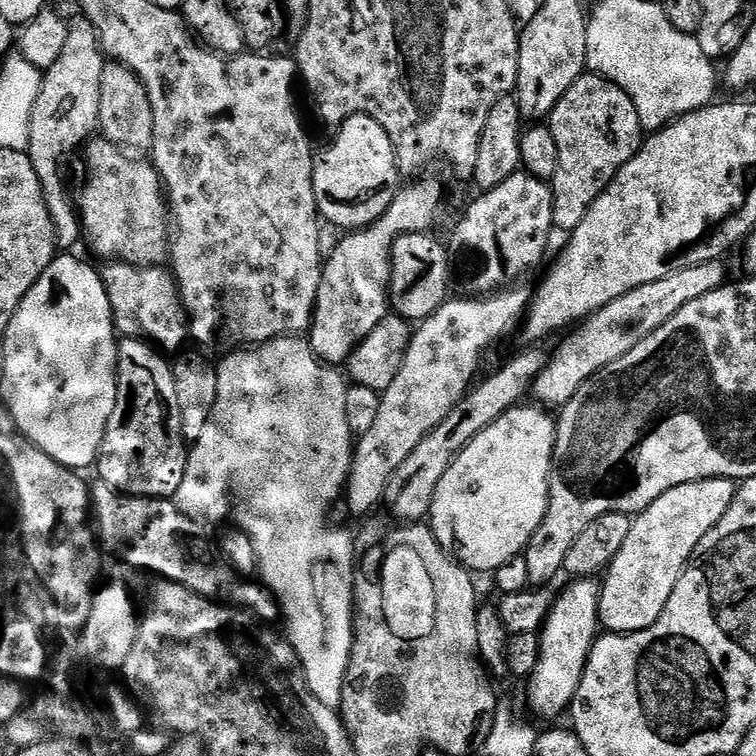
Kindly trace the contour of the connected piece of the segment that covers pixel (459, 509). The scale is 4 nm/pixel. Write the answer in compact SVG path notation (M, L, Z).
M517 406L510 409L506 414L502 414L502 418L498 418L490 426L486 426L486 430L482 430L482 434L478 434L470 443L465 446L462 451L457 454L453 463L446 470L446 474L437 482L435 492L432 498L432 506L430 511L431 531L435 533L436 539L440 542L440 547L445 550L454 551L454 556L463 567L471 570L473 573L492 572L495 568L500 568L503 564L508 564L512 559L519 557L521 553L527 549L528 544L532 541L532 535L539 530L542 522L548 513L548 495L552 490L552 474L554 471L554 457L556 455L556 428L557 421L547 416L545 409L540 406L536 408L524 408L525 406Z

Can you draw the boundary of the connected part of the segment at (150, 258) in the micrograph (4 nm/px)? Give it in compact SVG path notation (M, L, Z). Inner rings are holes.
M96 138L87 145L88 181L84 184L80 196L78 192L78 207L80 223L86 244L93 248L108 262L125 262L127 264L143 264L145 266L160 266L170 256L170 209L166 199L164 185L156 172L155 164L144 160L131 160L127 151L121 150L109 140Z

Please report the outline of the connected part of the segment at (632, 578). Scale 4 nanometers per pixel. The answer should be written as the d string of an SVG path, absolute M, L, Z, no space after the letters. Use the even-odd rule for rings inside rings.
M722 478L686 482L666 490L662 498L636 513L622 550L602 576L600 622L609 633L641 632L658 622L674 586L678 586L678 578L691 565L698 542L722 522L722 514L730 510L737 489L737 481Z

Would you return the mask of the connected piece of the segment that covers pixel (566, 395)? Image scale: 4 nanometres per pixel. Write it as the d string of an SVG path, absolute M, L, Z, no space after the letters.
M713 258L685 268L679 267L666 278L658 278L658 282L646 282L646 286L638 286L622 294L622 298L614 298L614 302L594 313L583 326L577 327L571 333L573 336L557 350L556 356L554 352L548 364L541 370L540 377L532 385L531 395L536 395L541 400L537 401L544 406L567 404L587 380L592 379L606 366L618 362L618 358L630 354L630 350L634 350L638 342L670 322L670 318L674 318L674 314L678 314L682 306L694 302L694 298L710 294L715 288L725 287L722 261L723 259Z

